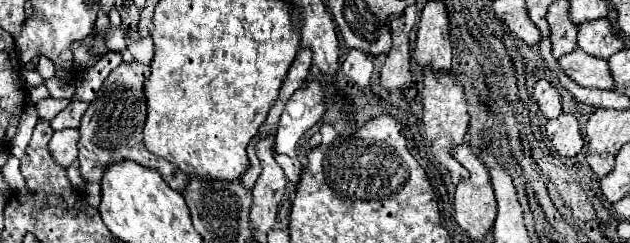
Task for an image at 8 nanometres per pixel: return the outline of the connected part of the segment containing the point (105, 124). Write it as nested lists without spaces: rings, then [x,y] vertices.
[[[121,62],[103,82],[97,98],[87,108],[83,120],[81,120],[81,140],[79,140],[79,162],[81,162],[81,176],[87,182],[99,182],[105,174],[105,170],[117,162],[133,160],[141,166],[155,168],[161,178],[169,184],[169,188],[181,192],[187,182],[191,180],[189,174],[181,172],[177,166],[167,162],[161,156],[151,154],[143,144],[143,126],[147,118],[147,100],[143,82],[147,78],[147,66],[139,62]]]

